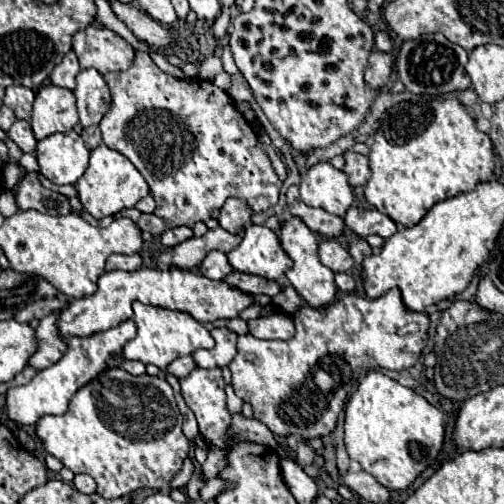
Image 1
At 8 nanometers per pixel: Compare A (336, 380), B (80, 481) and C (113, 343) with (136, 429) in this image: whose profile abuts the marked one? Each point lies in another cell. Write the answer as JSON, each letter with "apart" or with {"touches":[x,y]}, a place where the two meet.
{"A":"apart","B":{"touches":[91,476]},"C":{"touches":[73,395]}}

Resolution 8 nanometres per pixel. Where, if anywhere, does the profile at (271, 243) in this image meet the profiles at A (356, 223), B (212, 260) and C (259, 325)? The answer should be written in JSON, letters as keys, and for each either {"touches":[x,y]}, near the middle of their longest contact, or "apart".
{"A":"apart","B":{"touches":[229,262]},"C":"apart"}

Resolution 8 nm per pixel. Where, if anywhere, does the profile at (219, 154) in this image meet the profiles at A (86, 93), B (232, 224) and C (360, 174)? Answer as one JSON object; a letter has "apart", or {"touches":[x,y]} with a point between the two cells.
{"A":{"touches":[108,97]},"B":{"touches":[235,198]},"C":"apart"}

